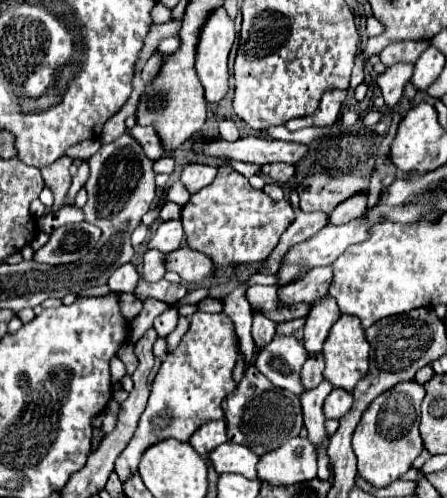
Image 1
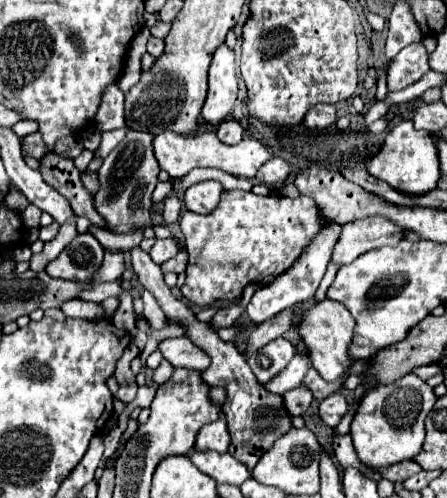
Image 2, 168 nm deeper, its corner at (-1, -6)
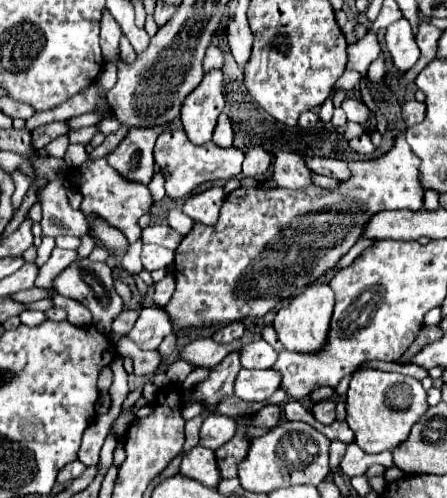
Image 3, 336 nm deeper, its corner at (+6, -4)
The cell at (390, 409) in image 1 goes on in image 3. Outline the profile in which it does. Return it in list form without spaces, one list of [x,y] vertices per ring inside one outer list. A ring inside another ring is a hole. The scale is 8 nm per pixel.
[[[358,368],[350,378],[346,394],[346,422],[354,430],[354,442],[368,454],[394,450],[408,436],[410,428],[428,410],[426,390],[410,376],[398,372],[382,372],[374,368]]]

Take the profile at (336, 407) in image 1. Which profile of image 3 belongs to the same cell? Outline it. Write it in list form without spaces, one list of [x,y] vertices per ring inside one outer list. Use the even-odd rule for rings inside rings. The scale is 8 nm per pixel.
[[[322,400],[322,402],[314,404],[312,416],[314,416],[320,424],[332,424],[332,422],[336,420],[336,416],[334,416],[334,402],[332,402],[332,400]]]

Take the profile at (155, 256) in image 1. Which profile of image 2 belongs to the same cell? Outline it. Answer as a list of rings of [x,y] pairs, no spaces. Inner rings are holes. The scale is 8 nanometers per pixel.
[[[181,250],[181,252],[177,254],[177,258],[171,258],[171,260],[163,262],[163,264],[161,264],[161,270],[163,270],[163,272],[181,274],[181,272],[185,272],[185,266],[187,266],[187,252]]]

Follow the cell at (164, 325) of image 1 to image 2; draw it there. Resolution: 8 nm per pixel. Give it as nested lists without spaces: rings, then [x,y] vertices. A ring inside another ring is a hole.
[[[143,292],[143,302],[145,302],[145,312],[143,316],[149,320],[153,330],[163,330],[167,326],[167,316],[163,314],[163,310],[159,308],[159,304],[155,304],[155,298],[151,296],[151,292]]]

